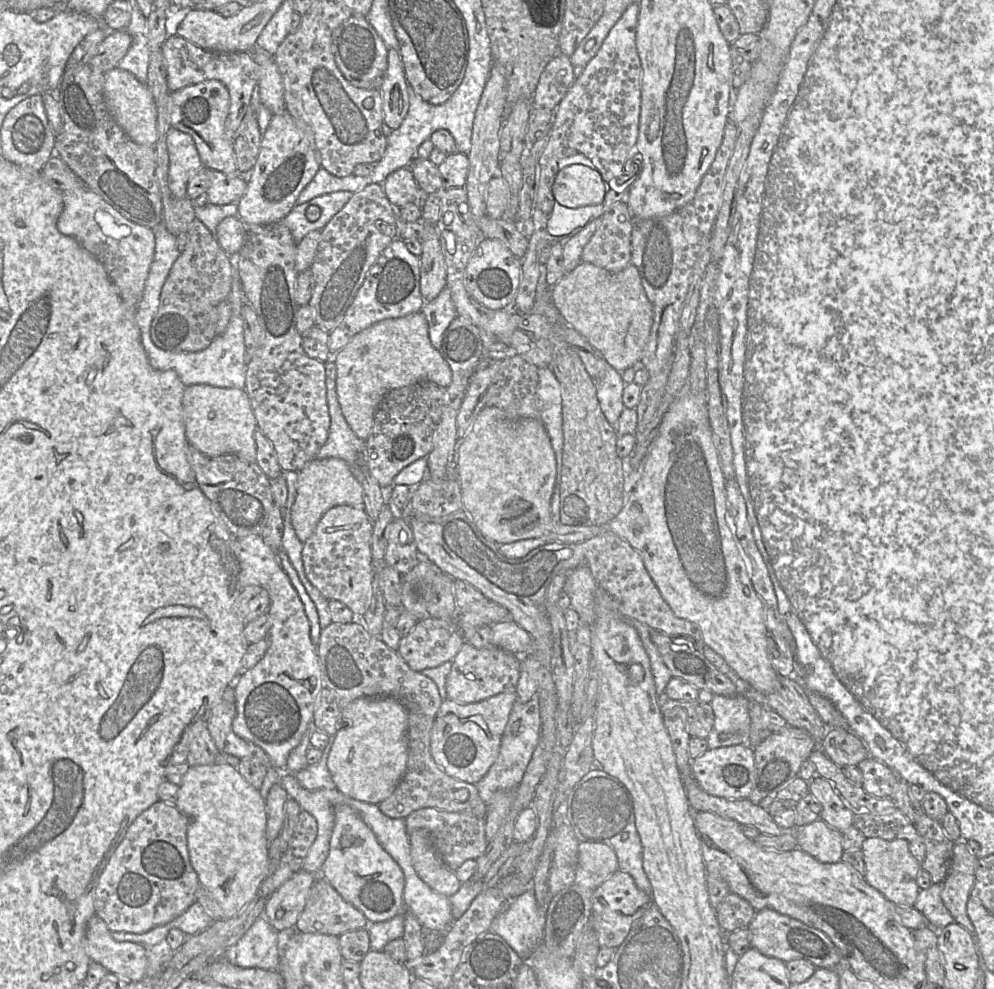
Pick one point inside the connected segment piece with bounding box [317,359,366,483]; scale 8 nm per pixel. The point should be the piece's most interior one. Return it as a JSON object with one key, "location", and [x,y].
{"location":[342,442]}

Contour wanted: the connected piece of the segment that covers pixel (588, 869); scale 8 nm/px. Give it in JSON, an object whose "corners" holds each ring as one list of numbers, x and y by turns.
{"corners":[[580,842,574,884,596,890,618,871,618,858,612,847,604,843]]}

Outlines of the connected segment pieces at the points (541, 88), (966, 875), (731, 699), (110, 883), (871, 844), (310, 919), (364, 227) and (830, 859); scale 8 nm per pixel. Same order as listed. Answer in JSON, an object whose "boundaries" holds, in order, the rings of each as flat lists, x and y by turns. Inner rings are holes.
{"boundaries":[[[556,54,542,71,531,103,532,107,555,110,575,80,570,57]],[[963,841,954,842,950,869,942,883,941,898,954,922,964,927,973,938,975,929,967,915,967,902,972,895,978,858]],[[739,693,734,696,713,696,710,705,714,711,714,726,707,737,709,749,748,745,751,725,749,702,746,696],[722,733,729,734,729,738,720,740]],[[157,801,129,826,101,872,94,896,95,913,113,932,144,933,183,914,197,900,201,887,190,861,187,844,187,818,176,805]],[[866,838,861,851,864,855,867,883,897,906,914,907,920,892,918,874,922,867,911,854,908,842,901,839]],[[320,875,311,888,296,930,340,937,346,932,367,928,369,923,359,909,344,900]],[[372,183,355,192,322,229,311,267,314,288,309,305,315,310,316,326,328,332,338,327,379,254,399,238,394,207,398,206,389,201,383,183]],[[818,819,802,827,796,827,798,848,807,852,819,862,837,863,841,861,844,849,843,833]]]}

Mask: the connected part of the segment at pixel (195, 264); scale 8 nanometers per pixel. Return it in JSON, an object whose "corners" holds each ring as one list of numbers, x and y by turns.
{"corners":[[199,219,188,229,187,247,180,254,162,288,158,312,151,324,151,337,156,346,171,352,197,352,208,348,217,337,217,306,226,300,232,289,231,256,226,253,216,236]]}

